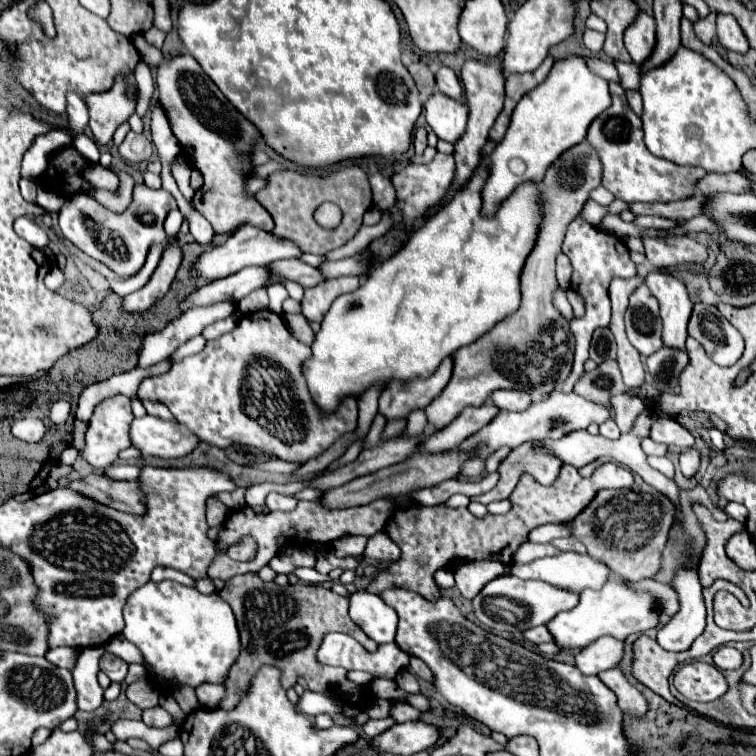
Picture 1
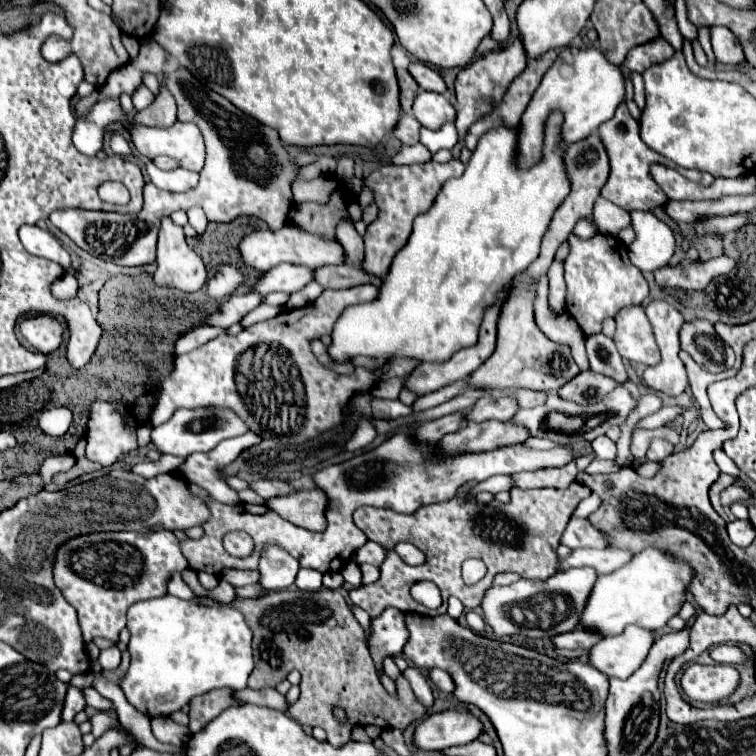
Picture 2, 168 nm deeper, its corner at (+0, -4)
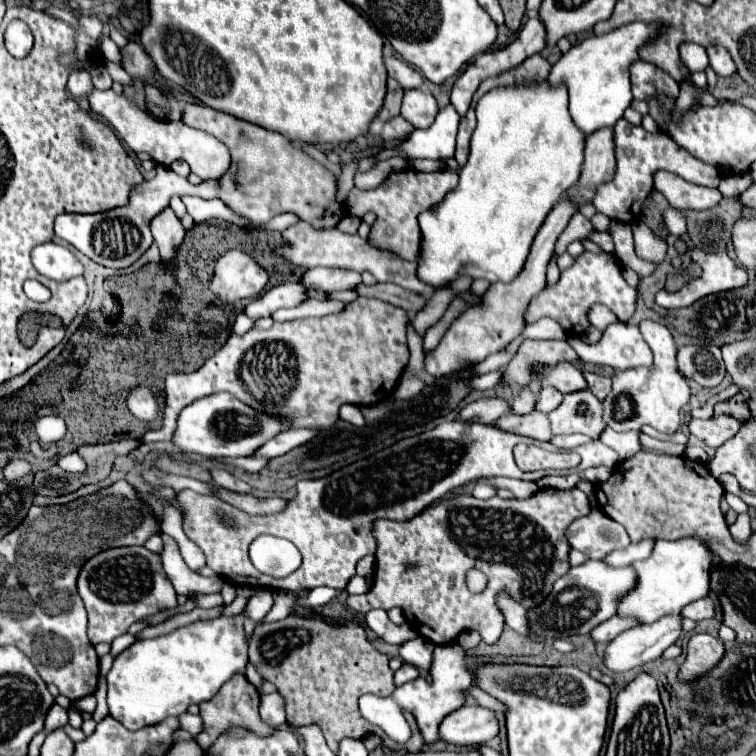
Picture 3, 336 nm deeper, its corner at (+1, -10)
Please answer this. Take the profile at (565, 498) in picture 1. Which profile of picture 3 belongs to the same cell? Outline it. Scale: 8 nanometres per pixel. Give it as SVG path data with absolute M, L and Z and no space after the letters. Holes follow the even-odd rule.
M577 487L569 491L559 489L539 489L527 499L501 499L491 497L487 501L475 499L473 495L457 495L443 499L435 505L429 505L417 517L409 521L391 521L375 519L373 531L377 541L377 567L373 587L365 595L349 595L347 605L357 613L369 613L371 609L393 609L399 607L407 623L423 637L437 645L455 641L461 631L477 631L481 639L489 645L497 643L503 631L503 615L495 605L495 595L501 589L507 589L513 599L517 599L525 609L539 605L549 593L553 583L563 577L569 569L569 543L565 539L567 525L589 513L589 503L583 491ZM477 567L487 577L487 589L479 595L473 595L465 585L465 571Z

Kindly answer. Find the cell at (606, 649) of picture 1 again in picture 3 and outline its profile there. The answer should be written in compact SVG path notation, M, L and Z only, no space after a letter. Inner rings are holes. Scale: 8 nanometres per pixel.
M669 615L663 617L651 625L639 625L633 629L627 629L623 633L619 633L605 649L603 655L603 665L613 671L613 673L625 673L631 671L643 663L649 663L653 659L657 659L669 645L673 645L679 639L679 631L681 631L681 615Z

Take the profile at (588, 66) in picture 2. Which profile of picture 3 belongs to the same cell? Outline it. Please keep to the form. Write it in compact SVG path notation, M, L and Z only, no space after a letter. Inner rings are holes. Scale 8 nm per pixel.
M629 23L599 37L589 37L579 45L573 45L551 69L549 83L565 85L569 93L569 113L577 127L589 135L603 127L613 127L631 105L629 65L639 59L637 51L653 37L657 27L647 23Z

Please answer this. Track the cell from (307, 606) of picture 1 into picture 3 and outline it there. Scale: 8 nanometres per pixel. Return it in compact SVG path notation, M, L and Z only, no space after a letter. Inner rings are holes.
M289 615L287 619L275 623L259 623L249 639L249 659L257 673L265 681L275 683L277 691L285 695L287 722L294 727L317 723L335 755L341 739L363 739L365 735L381 735L383 745L389 749L405 749L409 753L417 753L421 749L423 737L413 715L409 715L413 735L409 743L401 745L389 739L381 727L369 723L359 713L357 701L361 695L373 693L389 697L395 691L393 671L387 665L389 659L373 649L361 625L351 621L331 625L323 617L301 615Z

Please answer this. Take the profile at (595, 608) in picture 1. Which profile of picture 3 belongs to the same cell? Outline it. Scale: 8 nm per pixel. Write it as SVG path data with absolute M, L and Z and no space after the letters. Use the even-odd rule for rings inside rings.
M679 539L679 541L657 541L653 553L639 563L633 563L637 573L637 583L623 599L617 603L617 613L625 619L635 619L637 625L655 623L663 615L679 615L681 609L709 593L709 569L711 553L699 539Z

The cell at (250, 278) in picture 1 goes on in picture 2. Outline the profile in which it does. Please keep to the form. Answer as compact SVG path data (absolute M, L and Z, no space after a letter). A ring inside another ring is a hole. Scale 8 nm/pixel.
M278 265L270 269L258 283L256 283L256 293L272 293L272 291L286 291L286 293L296 293L300 291L306 283L314 281L314 269L304 267L304 265Z

